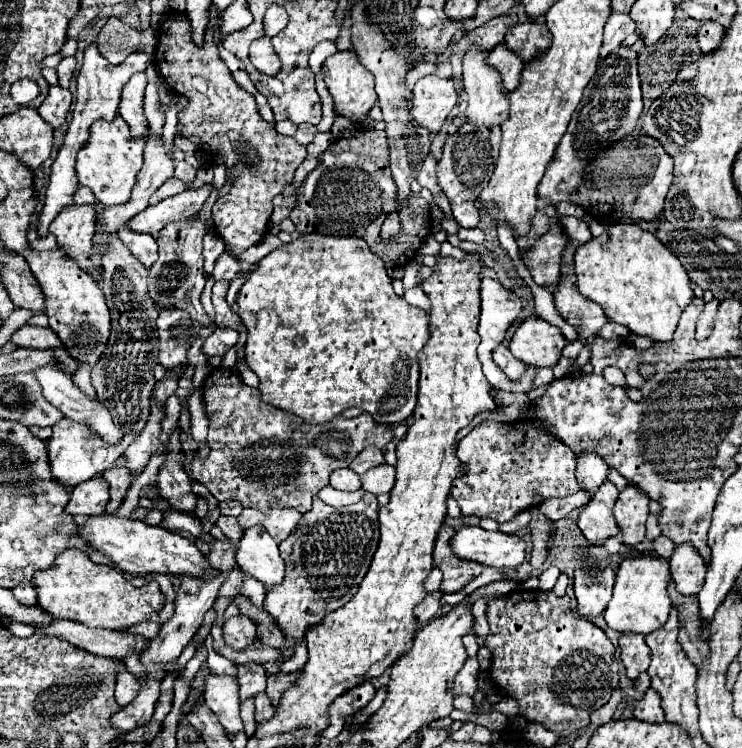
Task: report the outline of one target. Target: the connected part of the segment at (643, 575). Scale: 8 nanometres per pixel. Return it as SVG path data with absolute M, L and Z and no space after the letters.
M641 556L623 560L617 572L617 580L613 586L613 598L605 610L605 622L615 632L633 632L633 634L651 634L669 618L669 596L665 592L665 584L669 582L669 562L659 558L653 560L653 556Z

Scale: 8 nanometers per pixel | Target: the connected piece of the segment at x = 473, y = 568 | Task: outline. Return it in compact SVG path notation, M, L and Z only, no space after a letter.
M445 520L437 532L435 550L433 550L433 564L443 572L443 580L441 580L443 594L453 594L463 590L483 570L481 564L471 560L461 560L459 556L453 554L449 546L449 540L453 538L453 534L455 534L455 528L451 528Z

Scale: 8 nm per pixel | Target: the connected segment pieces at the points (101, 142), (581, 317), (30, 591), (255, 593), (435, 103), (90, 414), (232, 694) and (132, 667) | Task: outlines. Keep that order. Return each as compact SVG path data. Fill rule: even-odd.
M115 116L113 122L99 120L91 128L89 142L81 148L77 156L77 176L81 186L91 188L97 200L105 206L117 206L131 200L131 190L137 182L137 174L143 164L143 138L133 138L127 122L121 116Z
M567 242L561 258L561 280L555 286L553 298L561 318L577 330L579 342L585 342L593 338L607 324L607 316L599 304L581 296L577 290L577 278L573 272L575 250L577 242Z
M25 584L25 588L13 588L11 592L13 592L13 596L17 598L19 604L23 604L23 606L39 606L37 604L37 592L35 592L33 584Z
M243 574L243 584L241 584L241 594L251 598L251 602L259 608L263 608L263 600L265 600L265 586L259 580L253 580L251 576Z
M435 74L423 76L413 88L411 116L417 126L427 128L431 134L441 132L449 112L455 108L459 94L453 80L443 80Z
M45 364L45 368L35 370L35 376L37 376L37 380L41 382L43 396L45 396L53 406L57 406L67 418L71 418L71 420L75 420L75 422L85 422L85 424L87 424L99 438L103 438L107 444L117 444L117 442L123 438L123 432L113 424L113 418L109 416L109 410L107 410L97 398L91 398L91 396L87 396L85 392L81 392L69 374L57 372L57 366L55 366L55 364Z
M209 674L203 690L205 704L217 714L219 722L227 732L241 732L239 716L239 684L235 676L215 676Z
M133 653L129 656L126 656L124 658L124 662L127 666L127 670L138 679L147 673L147 670L143 667L143 665L139 661L138 654Z

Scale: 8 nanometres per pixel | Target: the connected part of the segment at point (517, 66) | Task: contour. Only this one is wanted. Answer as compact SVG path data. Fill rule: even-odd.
M501 44L487 54L487 64L501 74L501 84L505 94L517 88L521 72L523 72L523 60L515 52L511 52L509 48L505 48L505 44Z

